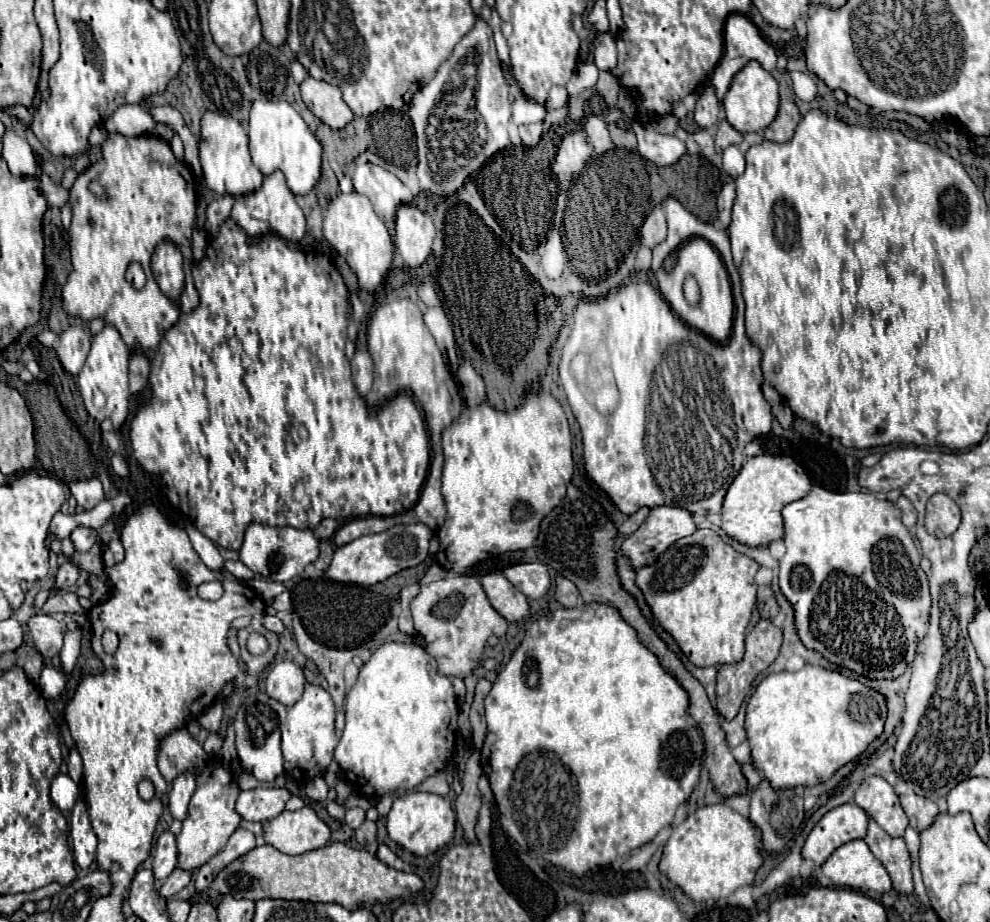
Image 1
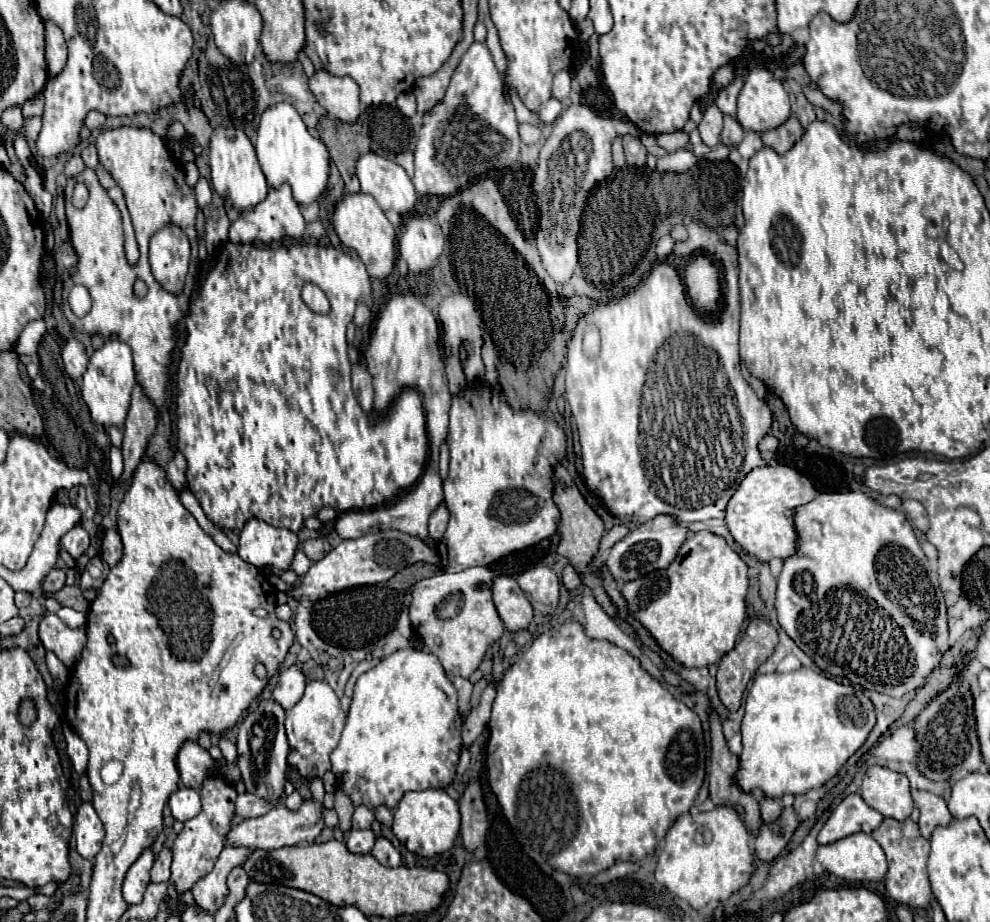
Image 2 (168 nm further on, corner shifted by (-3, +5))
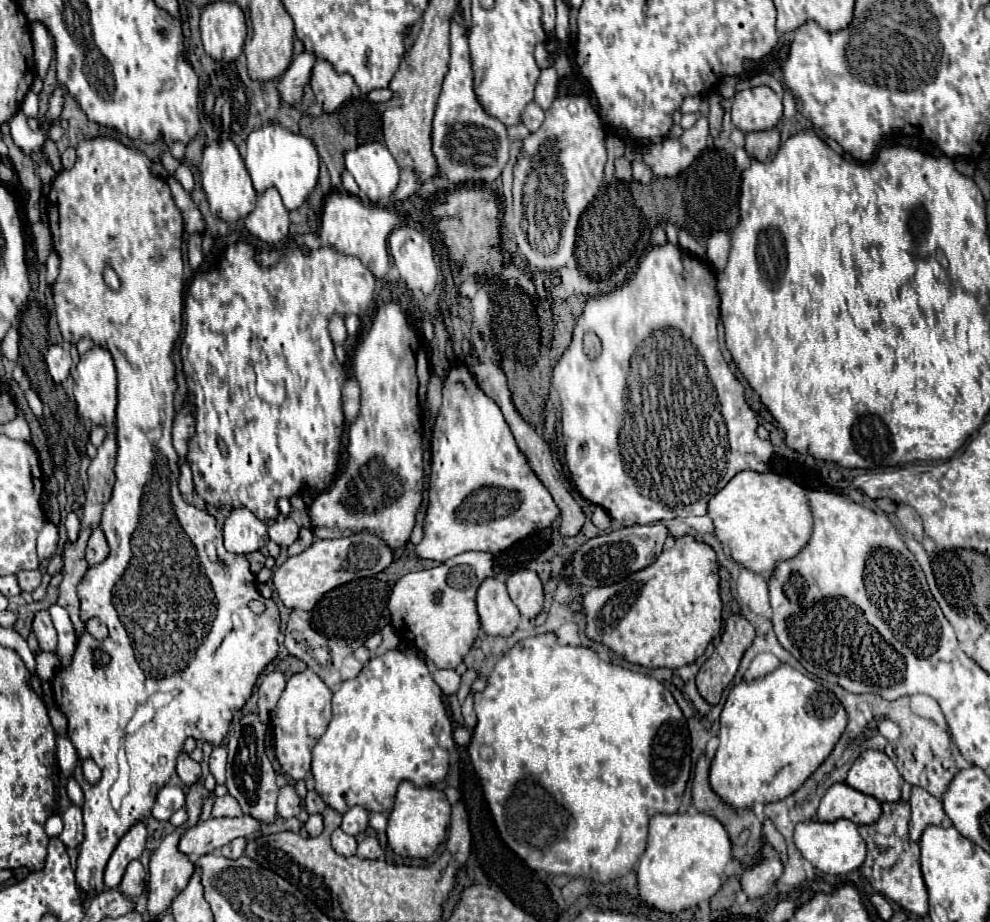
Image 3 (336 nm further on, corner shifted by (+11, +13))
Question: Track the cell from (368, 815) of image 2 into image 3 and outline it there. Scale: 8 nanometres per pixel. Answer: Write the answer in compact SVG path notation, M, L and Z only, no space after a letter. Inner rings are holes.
M352 807L348 813L342 817L342 831L348 835L358 835L368 829L368 813L362 807Z

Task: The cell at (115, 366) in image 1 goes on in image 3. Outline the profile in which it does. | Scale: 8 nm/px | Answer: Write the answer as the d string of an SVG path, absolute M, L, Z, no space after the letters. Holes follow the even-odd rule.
M94 347L86 355L80 357L80 363L76 365L78 379L74 381L74 397L78 405L78 413L100 427L112 427L116 421L116 369L112 355L102 349Z

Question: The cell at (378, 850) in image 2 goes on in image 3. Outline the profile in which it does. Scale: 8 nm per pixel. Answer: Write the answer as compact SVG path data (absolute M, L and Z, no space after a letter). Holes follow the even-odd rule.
M364 837L364 841L358 843L358 853L360 859L382 859L384 853L376 841L376 837Z

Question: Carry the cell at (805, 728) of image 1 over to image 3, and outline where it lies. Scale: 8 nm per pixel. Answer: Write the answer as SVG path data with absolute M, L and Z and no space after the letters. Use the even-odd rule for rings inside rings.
M780 665L776 671L756 681L740 681L726 697L720 715L720 745L710 765L710 787L722 795L734 811L750 809L754 803L774 803L790 797L830 755L842 731L846 729L846 711L834 693L820 683L808 679L790 665Z

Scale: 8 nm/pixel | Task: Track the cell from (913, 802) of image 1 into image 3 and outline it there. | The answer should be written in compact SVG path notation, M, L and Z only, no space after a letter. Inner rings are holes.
M912 787L910 795L910 805L912 805L912 819L910 819L910 839L920 841L922 831L928 825L942 825L944 821L944 809L942 801L932 797L928 791L920 787Z

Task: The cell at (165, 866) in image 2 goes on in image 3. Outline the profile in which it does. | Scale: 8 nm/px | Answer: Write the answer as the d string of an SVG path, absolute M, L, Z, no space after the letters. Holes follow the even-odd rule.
M134 859L128 865L128 869L126 869L126 873L124 873L124 877L122 877L122 881L120 881L120 885L116 889L122 891L122 895L126 895L130 901L138 901L140 893L146 887L144 885L144 875L146 875L146 871L144 871L142 863L138 859Z

